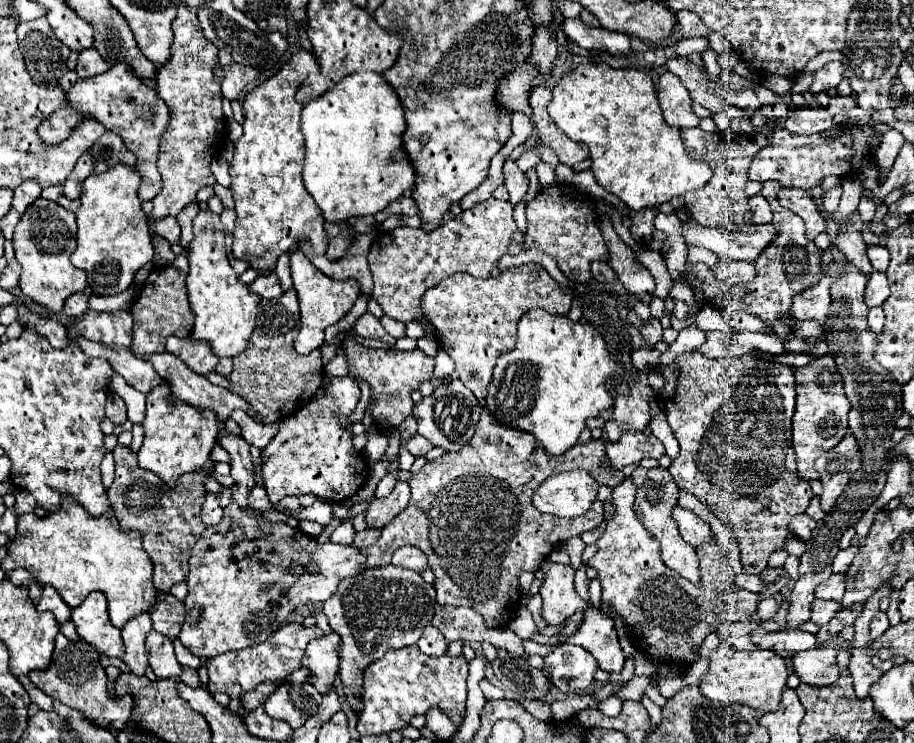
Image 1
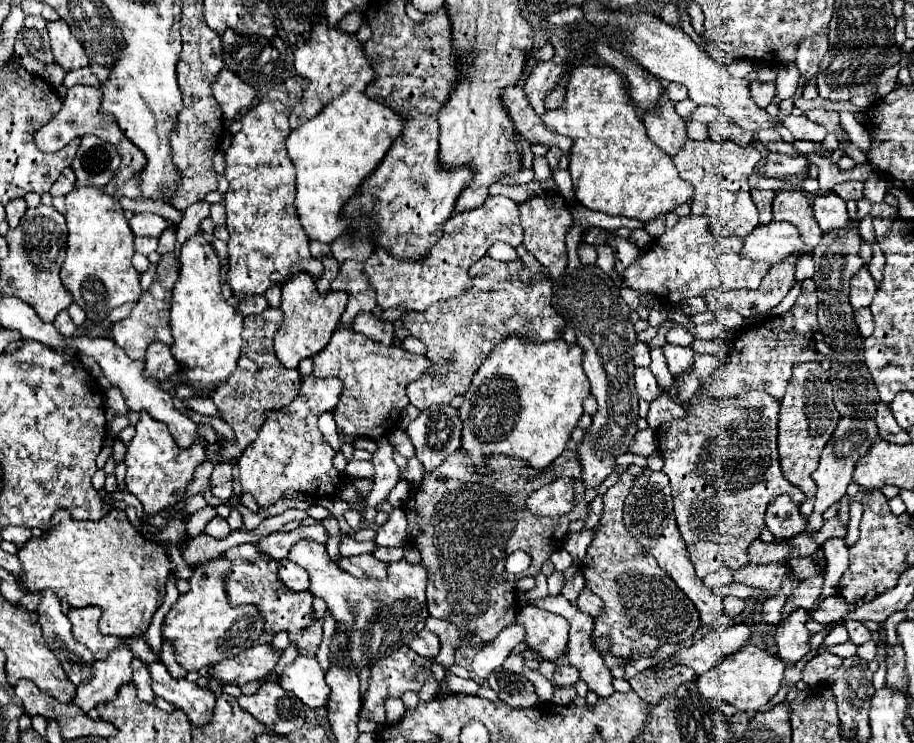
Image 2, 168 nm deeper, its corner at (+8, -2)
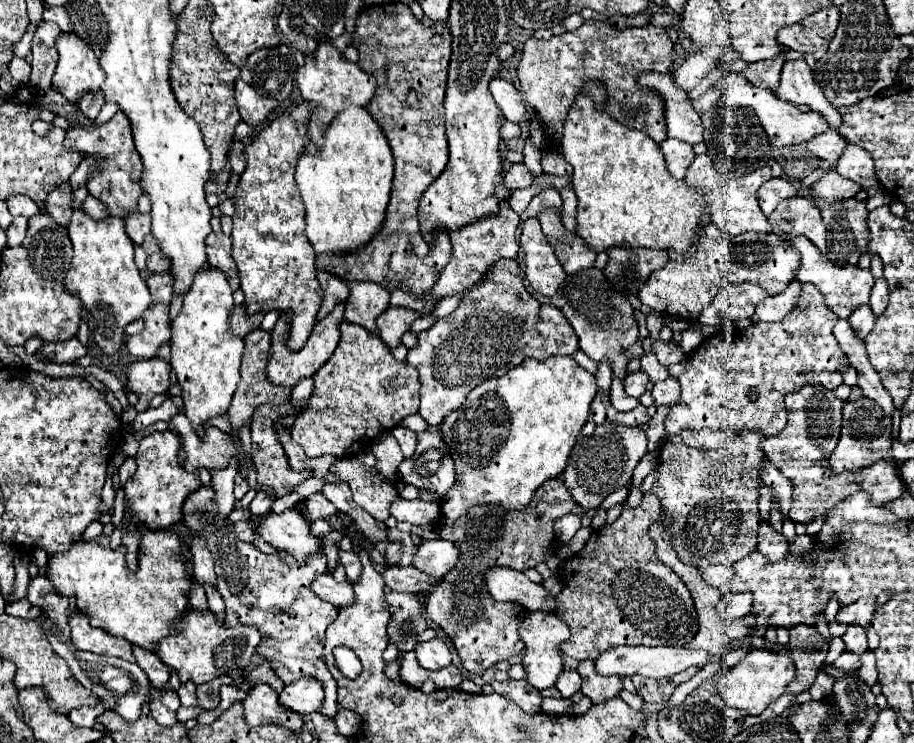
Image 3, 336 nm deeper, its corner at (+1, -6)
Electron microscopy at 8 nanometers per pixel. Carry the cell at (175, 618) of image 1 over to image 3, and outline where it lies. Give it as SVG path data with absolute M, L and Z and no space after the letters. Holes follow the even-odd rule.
M186 682L178 688L178 696L182 700L182 706L198 706L198 698L196 698L196 686L192 682Z

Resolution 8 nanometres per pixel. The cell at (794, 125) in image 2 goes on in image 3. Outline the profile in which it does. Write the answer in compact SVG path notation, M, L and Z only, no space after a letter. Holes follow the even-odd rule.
M828 130L820 136L814 136L814 140L806 142L806 146L816 158L828 162L830 168L836 168L838 156L842 154L842 148L846 148L846 140L836 130Z

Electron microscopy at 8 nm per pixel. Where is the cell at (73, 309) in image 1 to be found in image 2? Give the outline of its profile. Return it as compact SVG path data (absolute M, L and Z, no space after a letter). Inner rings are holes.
M65 310L65 312L59 312L59 316L55 318L55 328L63 334L63 336L73 336L75 334L75 324L73 324L73 320L71 320L71 316L69 316L69 312Z

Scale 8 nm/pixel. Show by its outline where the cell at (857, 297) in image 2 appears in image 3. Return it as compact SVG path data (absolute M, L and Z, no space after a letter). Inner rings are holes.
M798 236L794 240L790 240L790 244L802 254L802 264L796 272L798 280L800 282L812 282L822 294L824 294L824 300L826 300L826 306L836 312L838 318L848 318L858 306L862 304L868 304L868 298L870 298L870 290L874 286L874 276L870 270L862 270L858 266L844 266L844 268L838 268L834 266L826 256L820 254L818 248L814 248L814 244L810 244L810 240Z

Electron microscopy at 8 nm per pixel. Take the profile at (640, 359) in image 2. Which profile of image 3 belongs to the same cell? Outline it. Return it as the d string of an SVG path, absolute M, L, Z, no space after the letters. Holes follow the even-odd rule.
M638 370L638 372L626 376L626 380L624 380L624 392L626 392L626 396L640 398L646 392L646 384L648 384L648 376Z

